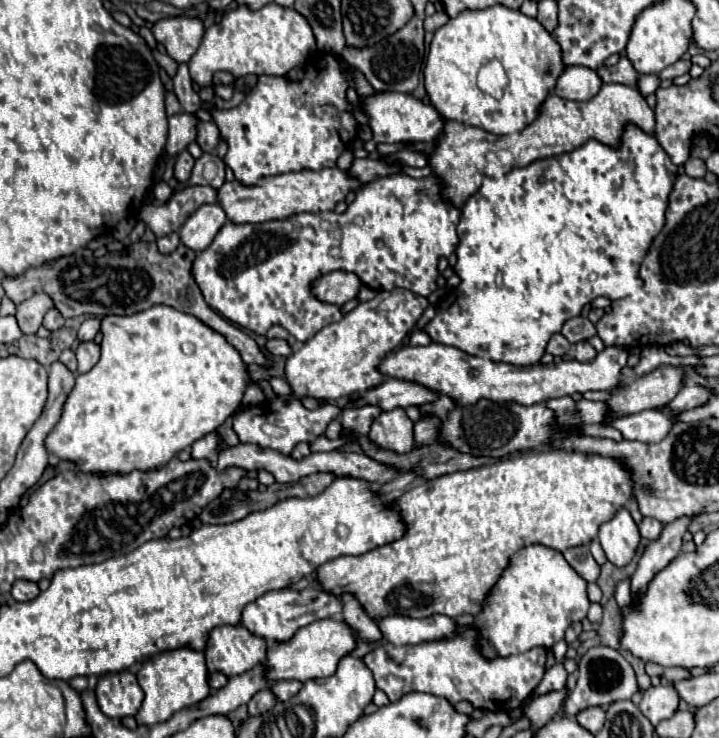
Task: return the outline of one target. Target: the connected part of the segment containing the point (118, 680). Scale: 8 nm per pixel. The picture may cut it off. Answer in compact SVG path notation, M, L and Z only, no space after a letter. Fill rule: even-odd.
M126 670L118 674L106 674L96 684L96 698L100 710L110 718L134 716L144 700L144 692L138 686L136 676Z

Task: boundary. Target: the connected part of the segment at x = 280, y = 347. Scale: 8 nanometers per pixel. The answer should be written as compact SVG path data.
M268 340L266 350L274 356L290 356L292 354L292 348L288 346L286 340Z

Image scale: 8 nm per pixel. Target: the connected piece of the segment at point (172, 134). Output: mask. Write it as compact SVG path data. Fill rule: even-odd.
M178 112L168 118L168 142L166 152L170 156L186 150L186 146L196 138L198 116L192 112Z

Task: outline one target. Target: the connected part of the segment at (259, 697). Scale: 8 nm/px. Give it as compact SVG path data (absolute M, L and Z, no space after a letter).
M264 688L260 692L256 692L252 696L252 700L248 702L248 714L260 714L260 712L266 712L268 708L272 708L276 704L276 696L270 688Z

